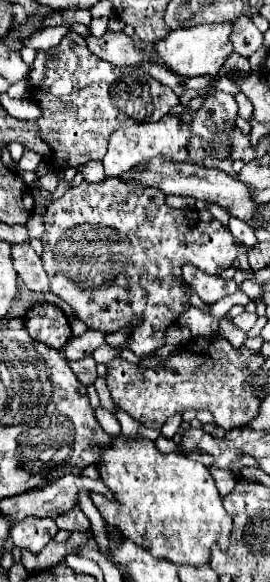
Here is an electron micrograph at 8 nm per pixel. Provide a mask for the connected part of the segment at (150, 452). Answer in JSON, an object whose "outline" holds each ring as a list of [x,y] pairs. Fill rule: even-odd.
{"outline":[[[123,434],[113,438],[109,444],[101,446],[101,458],[95,462],[103,484],[113,492],[113,500],[107,500],[105,506],[97,506],[107,524],[117,526],[125,538],[135,544],[141,544],[157,558],[165,558],[177,566],[203,566],[211,558],[211,544],[219,544],[223,550],[229,544],[231,518],[223,508],[223,500],[215,488],[215,482],[209,470],[185,458],[183,454],[163,454],[147,438],[125,438]]]}

